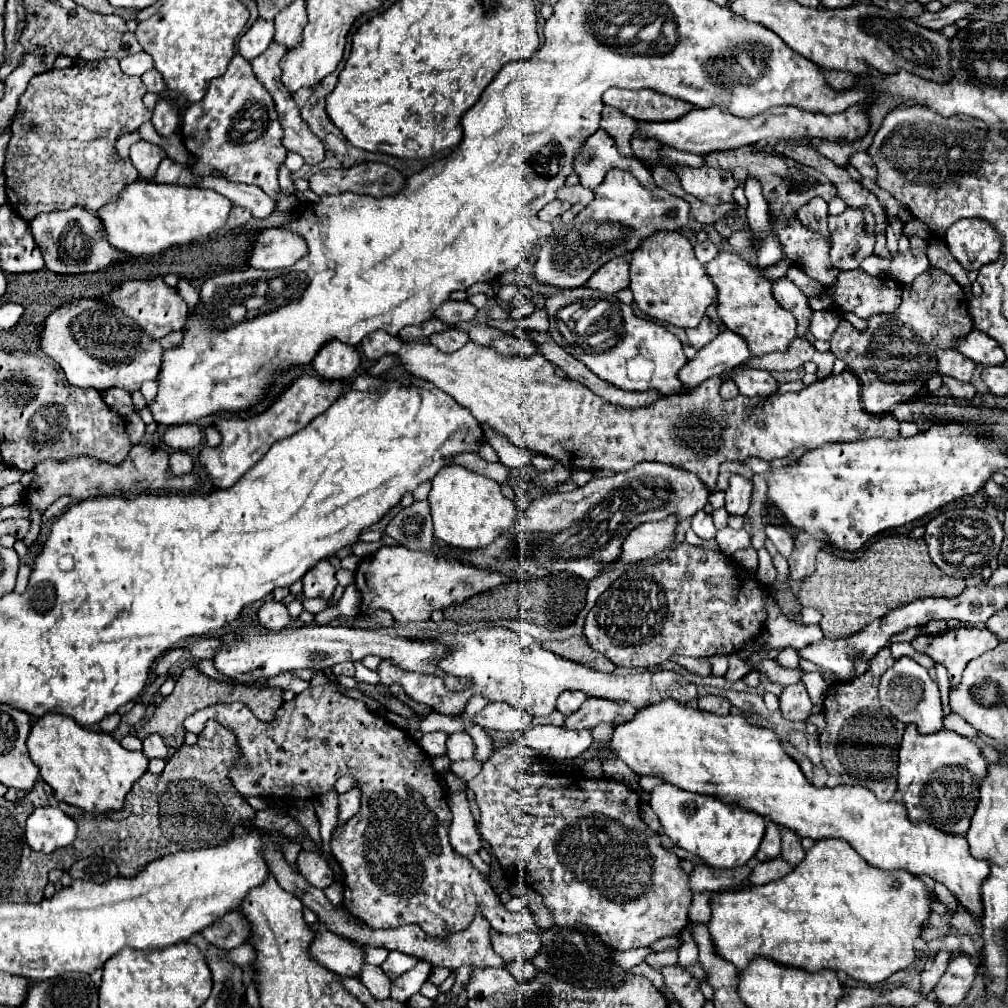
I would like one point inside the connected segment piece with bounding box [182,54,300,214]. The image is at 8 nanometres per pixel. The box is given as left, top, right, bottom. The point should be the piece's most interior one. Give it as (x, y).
(234, 132)

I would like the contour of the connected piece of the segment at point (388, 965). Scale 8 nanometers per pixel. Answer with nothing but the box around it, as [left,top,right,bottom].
[382,950,422,980]

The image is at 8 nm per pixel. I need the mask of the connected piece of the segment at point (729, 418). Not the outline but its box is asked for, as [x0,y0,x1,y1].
[362,330,900,488]

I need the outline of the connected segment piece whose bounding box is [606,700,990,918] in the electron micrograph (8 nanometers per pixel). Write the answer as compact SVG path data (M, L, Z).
M662 700L636 710L632 720L618 724L606 742L606 750L626 762L638 776L658 776L682 790L710 794L724 804L738 804L768 816L802 838L842 838L880 870L928 874L946 884L976 918L982 914L980 884L990 870L986 860L976 860L968 852L964 836L944 834L922 822L912 824L902 802L880 802L862 786L812 786L798 762L784 752L778 734L770 728L748 724L744 716L718 716L690 704Z

